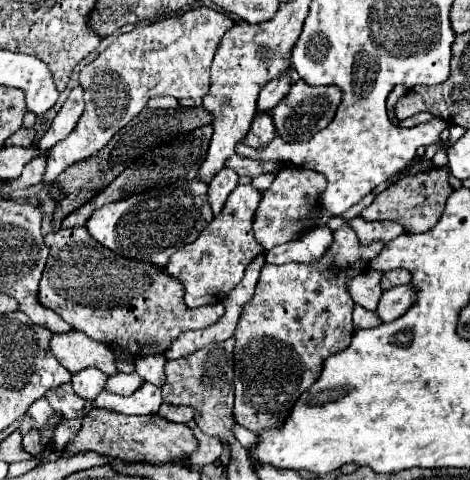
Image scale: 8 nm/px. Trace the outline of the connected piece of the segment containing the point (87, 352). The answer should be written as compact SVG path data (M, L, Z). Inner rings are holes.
M73 330L67 334L55 334L51 338L51 352L71 374L77 374L85 368L99 368L107 376L117 374L115 356L109 346L103 342L95 342L89 336Z

